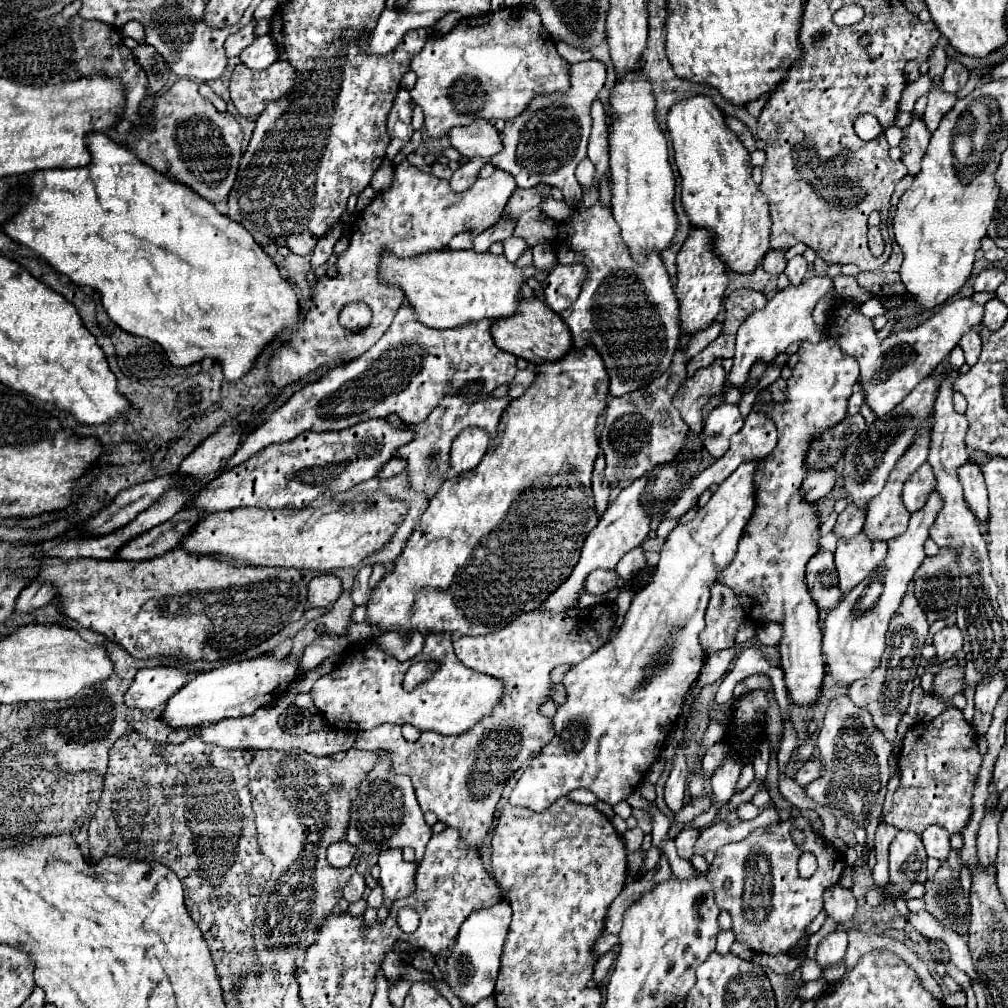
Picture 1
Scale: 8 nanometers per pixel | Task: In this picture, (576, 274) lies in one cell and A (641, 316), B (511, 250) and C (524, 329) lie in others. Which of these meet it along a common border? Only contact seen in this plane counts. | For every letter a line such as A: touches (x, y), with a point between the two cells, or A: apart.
A: touches (582, 283)
B: apart
C: touches (550, 307)

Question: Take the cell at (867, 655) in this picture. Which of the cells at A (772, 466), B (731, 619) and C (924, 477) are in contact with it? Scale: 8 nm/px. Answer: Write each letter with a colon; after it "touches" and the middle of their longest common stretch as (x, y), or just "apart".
A: touches (820, 648)
B: apart
C: touches (925, 501)

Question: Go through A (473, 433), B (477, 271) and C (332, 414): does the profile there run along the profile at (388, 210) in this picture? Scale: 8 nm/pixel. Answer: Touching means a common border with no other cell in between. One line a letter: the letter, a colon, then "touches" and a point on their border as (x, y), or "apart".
A: apart
B: touches (402, 258)
C: touches (375, 342)

